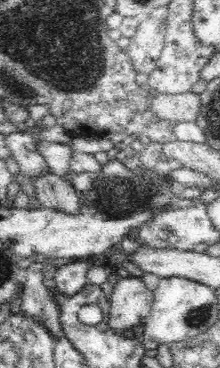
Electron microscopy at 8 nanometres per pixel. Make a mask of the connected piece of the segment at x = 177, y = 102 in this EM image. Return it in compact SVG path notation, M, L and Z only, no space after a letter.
M191 91L182 94L156 94L151 111L159 118L175 123L195 122L201 109L200 95Z

